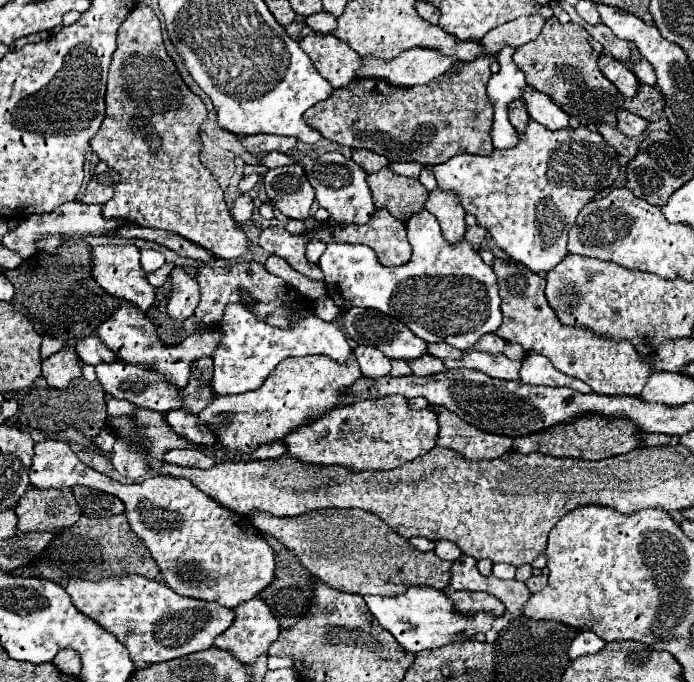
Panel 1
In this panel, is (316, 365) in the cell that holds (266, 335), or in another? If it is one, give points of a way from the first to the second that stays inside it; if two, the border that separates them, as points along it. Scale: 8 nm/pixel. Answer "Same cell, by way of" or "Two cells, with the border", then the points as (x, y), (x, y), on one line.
Two cells, with the border (216, 395), (237, 395), (257, 390), (275, 371), (275, 368), (287, 358), (325, 355), (335, 360), (336, 363), (344, 364), (353, 349)

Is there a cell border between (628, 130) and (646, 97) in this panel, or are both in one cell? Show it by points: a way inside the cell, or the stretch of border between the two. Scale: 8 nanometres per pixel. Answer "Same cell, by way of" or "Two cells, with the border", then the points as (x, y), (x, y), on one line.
Two cells, with the border (622, 107), (625, 110), (628, 110), (629, 112), (636, 114), (637, 116), (641, 116), (641, 118), (644, 118), (645, 120), (648, 120), (650, 122)

